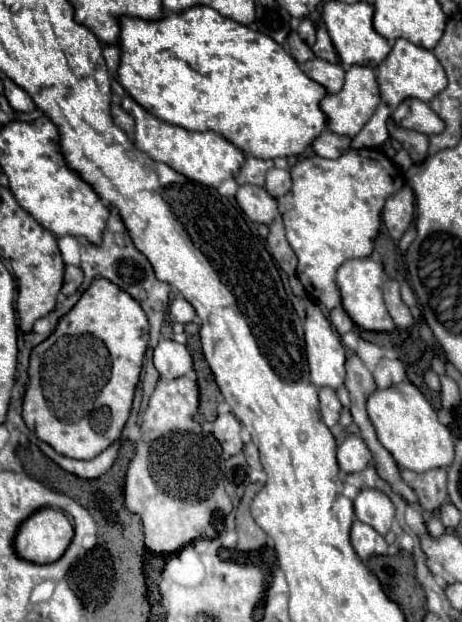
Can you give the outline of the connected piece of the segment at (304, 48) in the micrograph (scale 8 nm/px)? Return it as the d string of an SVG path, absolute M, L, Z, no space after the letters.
M291 32L291 34L289 34L289 38L287 38L287 46L289 46L291 56L293 56L299 64L307 62L309 58L315 58L313 50L311 50L311 48L309 48L301 38L299 38L297 32Z

